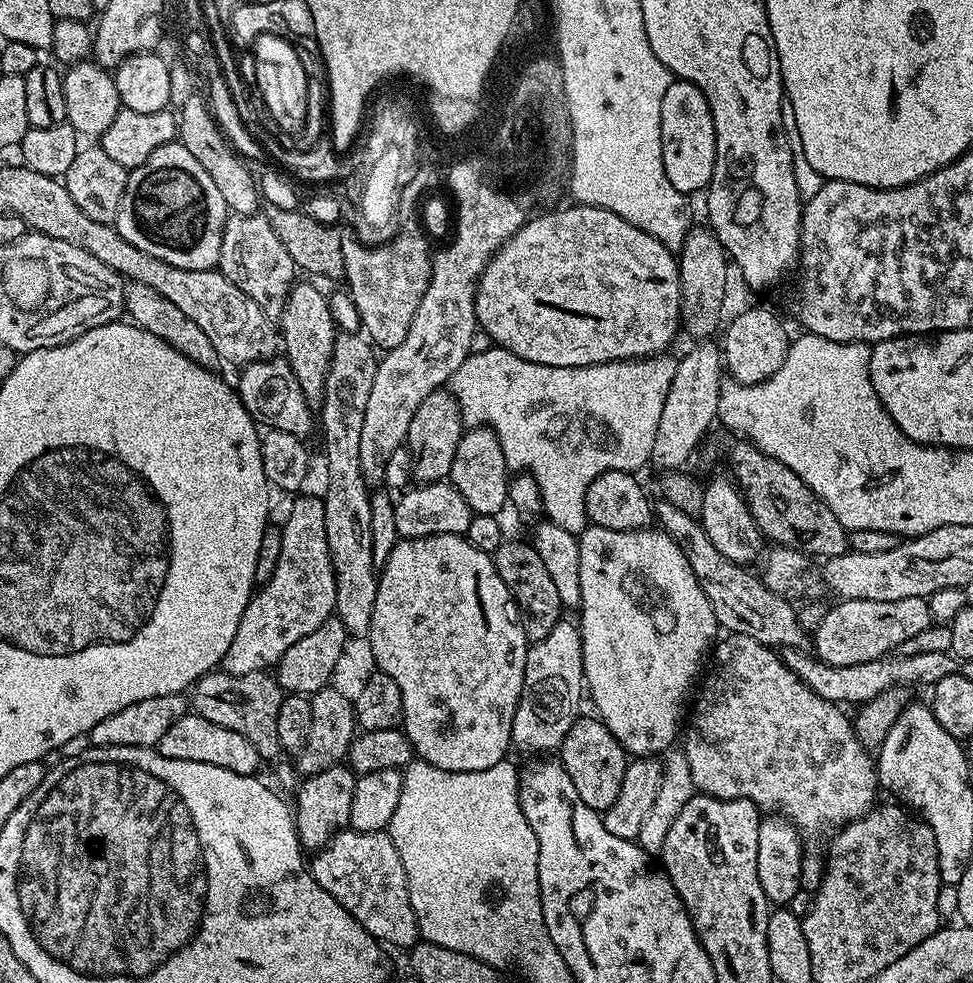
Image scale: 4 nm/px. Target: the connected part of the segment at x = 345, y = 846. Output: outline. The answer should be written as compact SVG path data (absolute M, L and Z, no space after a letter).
M345 830L335 838L327 848L310 860L312 877L330 894L330 898L338 901L353 918L365 928L381 945L393 944L396 948L411 950L421 939L420 927L414 918L414 906L410 906L410 890L406 886L406 870L402 870L402 858L398 858L398 850L394 842L383 832L354 832Z

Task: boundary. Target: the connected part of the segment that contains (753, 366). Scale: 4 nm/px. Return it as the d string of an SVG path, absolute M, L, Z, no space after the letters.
M748 308L730 320L722 332L722 364L727 375L740 384L757 384L770 378L788 353L790 335L783 322L768 308Z

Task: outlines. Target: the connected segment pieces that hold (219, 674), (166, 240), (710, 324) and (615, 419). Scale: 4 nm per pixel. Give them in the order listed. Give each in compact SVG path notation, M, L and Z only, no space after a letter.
M213 670L192 685L190 708L195 715L210 722L218 722L218 726L226 726L226 730L242 734L242 738L247 738L254 750L258 750L261 761L268 762L272 759L275 761L275 756L282 752L278 742L278 709L285 695L275 675L267 671L235 676L223 670Z
M173 142L154 150L142 166L129 171L114 227L130 246L138 246L150 258L162 258L162 262L182 270L206 270L220 263L224 223L229 215L214 178L184 144Z
M693 226L688 230L684 244L678 250L680 266L680 322L682 332L696 342L704 342L721 331L724 316L724 295L728 288L730 257L718 242L712 229L707 226Z
M489 346L484 352L473 351L454 370L450 381L450 393L460 407L461 418L468 428L490 428L492 433L498 438L502 446L502 458L506 458L506 466L509 473L527 474L538 482L538 490L542 494L544 503L543 515L554 526L562 526L562 530L570 530L570 534L579 537L585 528L589 527L590 521L586 514L586 490L590 490L590 482L598 478L598 474L609 472L610 470L622 470L623 472L639 473L639 468L651 461L654 450L654 434L658 434L658 418L662 418L662 406L666 394L670 390L670 382L676 373L677 361L671 360L671 355L657 354L645 356L642 360L615 360L605 364L595 364L594 366L578 366L577 368L563 368L562 366L542 366L534 362L526 362L526 358L518 358L510 350L499 346Z

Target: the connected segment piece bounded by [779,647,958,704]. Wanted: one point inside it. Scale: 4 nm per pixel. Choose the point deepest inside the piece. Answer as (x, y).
(860, 683)

